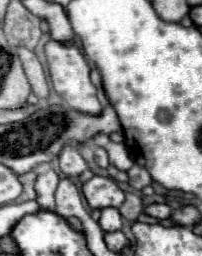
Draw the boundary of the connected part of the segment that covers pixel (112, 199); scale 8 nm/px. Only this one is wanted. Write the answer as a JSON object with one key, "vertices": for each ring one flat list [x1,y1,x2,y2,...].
{"vertices":[[94,175,90,181,84,183,82,193,92,209,106,209,106,207,120,207,126,199,124,191,118,183,110,177]]}

